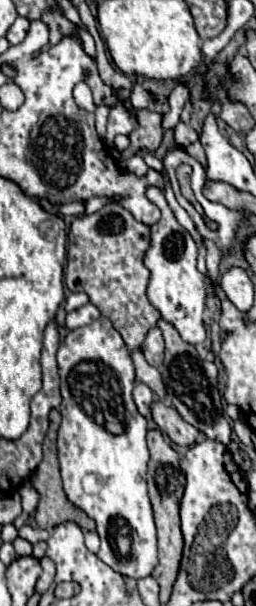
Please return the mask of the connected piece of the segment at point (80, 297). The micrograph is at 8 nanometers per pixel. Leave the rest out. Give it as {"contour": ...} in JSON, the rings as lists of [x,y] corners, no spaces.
{"contour":[[[71,293],[71,295],[67,297],[67,301],[65,301],[65,311],[71,313],[71,311],[83,307],[85,303],[89,303],[89,297],[87,297],[85,293]]]}

